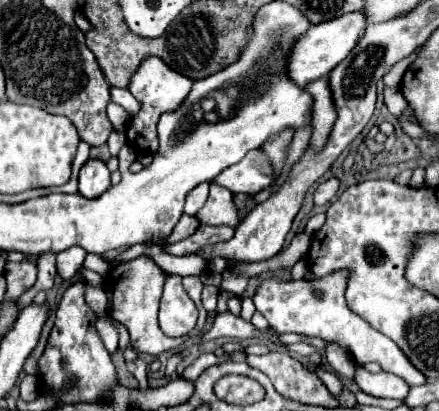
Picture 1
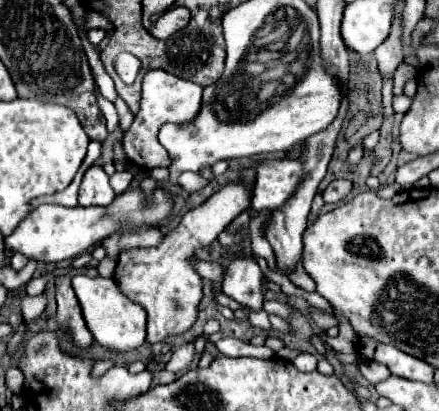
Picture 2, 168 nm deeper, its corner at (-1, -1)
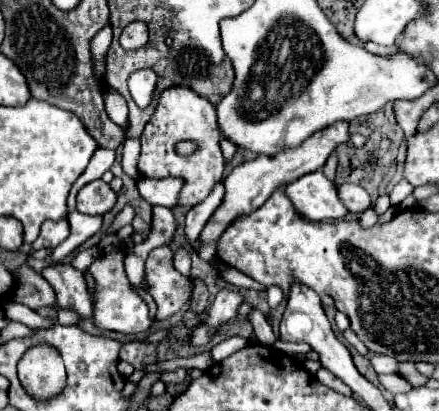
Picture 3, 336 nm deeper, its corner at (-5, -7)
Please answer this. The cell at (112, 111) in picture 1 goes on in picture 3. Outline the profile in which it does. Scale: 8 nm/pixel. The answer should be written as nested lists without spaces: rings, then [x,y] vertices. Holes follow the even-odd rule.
[[[107,88],[107,92],[105,92],[105,108],[107,108],[109,118],[115,124],[119,124],[121,128],[127,126],[127,102],[117,90]]]

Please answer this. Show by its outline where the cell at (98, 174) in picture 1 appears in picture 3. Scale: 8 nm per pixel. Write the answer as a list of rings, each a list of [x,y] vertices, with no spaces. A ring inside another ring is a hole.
[[[103,180],[85,184],[77,194],[77,210],[89,216],[103,216],[113,208],[117,194]]]

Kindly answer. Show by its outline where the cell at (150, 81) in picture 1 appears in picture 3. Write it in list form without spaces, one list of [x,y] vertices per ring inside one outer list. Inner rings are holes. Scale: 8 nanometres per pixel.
[[[183,86],[167,88],[159,98],[155,114],[145,124],[145,130],[141,134],[139,172],[147,178],[181,178],[183,188],[179,192],[177,204],[191,208],[211,192],[217,180],[223,178],[225,158],[219,148],[219,138],[221,136],[217,132],[217,110],[209,100],[197,96],[193,90]],[[185,140],[193,140],[197,144],[197,152],[193,152],[193,156],[177,154],[175,144]]]

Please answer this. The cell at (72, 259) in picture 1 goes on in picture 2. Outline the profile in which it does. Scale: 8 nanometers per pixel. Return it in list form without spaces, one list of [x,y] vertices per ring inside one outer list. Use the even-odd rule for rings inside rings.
[[[45,292],[37,296],[25,296],[21,301],[21,313],[25,321],[30,322],[39,318],[47,305]]]

